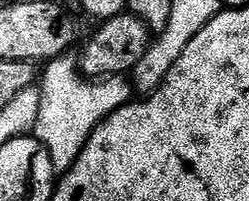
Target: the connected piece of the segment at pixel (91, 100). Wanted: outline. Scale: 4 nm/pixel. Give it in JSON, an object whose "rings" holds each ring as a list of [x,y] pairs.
{"rings":[[[67,57],[54,60],[53,65],[44,71],[47,72],[43,75],[43,92],[39,95],[39,120],[35,123],[34,138],[41,147],[43,142],[56,172],[62,173],[75,163],[76,156],[82,151],[93,129],[97,129],[97,125],[101,125],[118,107],[128,102],[139,89],[139,83],[132,87],[123,77],[115,77],[107,82],[84,81]]]}

